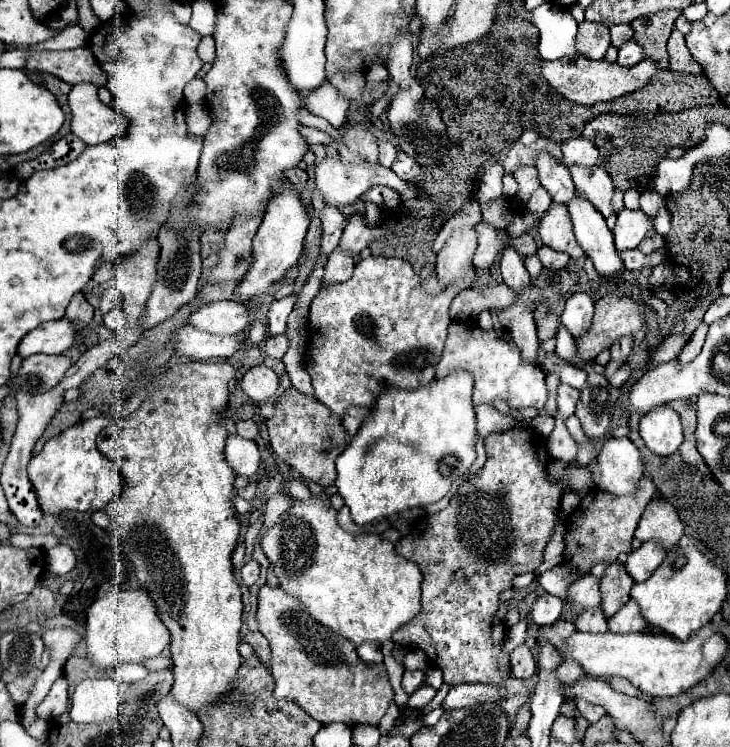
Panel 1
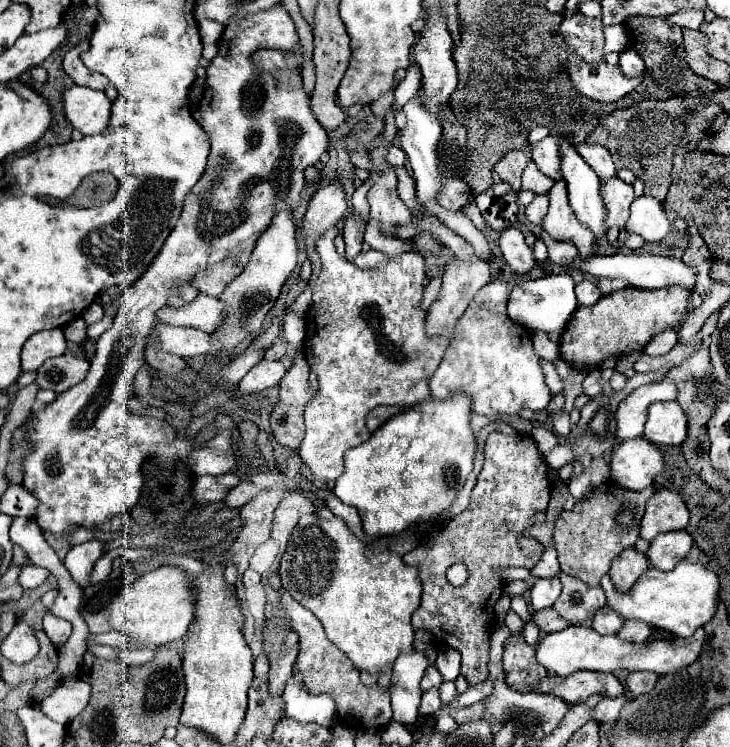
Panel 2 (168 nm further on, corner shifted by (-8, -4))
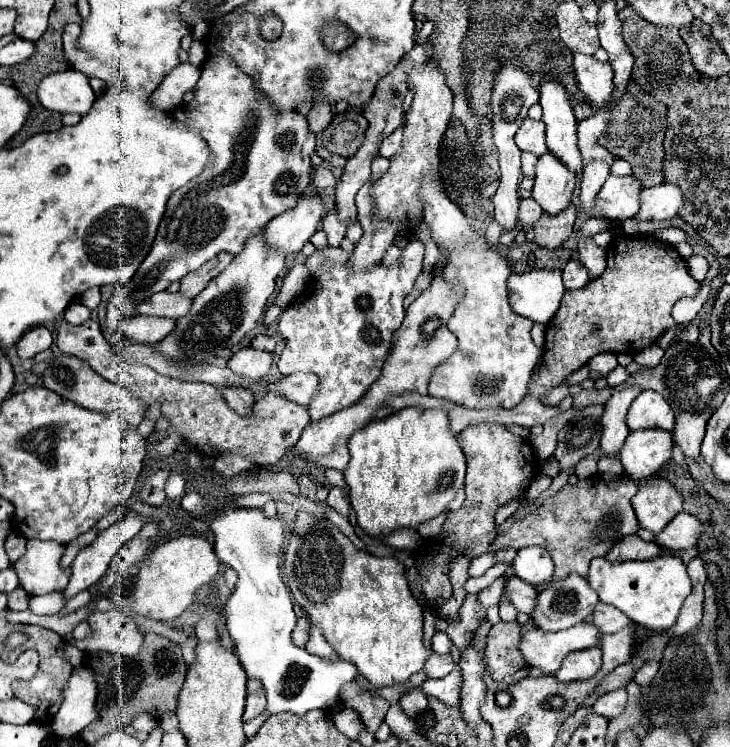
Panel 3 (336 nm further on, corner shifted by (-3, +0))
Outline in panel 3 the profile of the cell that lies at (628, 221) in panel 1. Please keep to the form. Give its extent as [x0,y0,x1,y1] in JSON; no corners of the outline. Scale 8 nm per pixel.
[636,182,684,220]

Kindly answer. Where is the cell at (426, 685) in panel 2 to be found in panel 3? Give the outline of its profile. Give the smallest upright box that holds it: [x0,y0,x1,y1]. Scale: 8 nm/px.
[424,654,454,678]

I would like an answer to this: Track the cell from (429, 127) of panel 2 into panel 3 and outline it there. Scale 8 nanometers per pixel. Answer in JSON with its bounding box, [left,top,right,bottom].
[420,178,542,408]

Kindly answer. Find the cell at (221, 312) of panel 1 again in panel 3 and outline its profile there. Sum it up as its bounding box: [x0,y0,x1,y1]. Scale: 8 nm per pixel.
[138,290,192,318]

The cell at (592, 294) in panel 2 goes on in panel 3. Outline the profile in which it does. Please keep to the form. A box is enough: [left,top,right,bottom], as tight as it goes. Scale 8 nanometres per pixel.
[562,260,590,290]

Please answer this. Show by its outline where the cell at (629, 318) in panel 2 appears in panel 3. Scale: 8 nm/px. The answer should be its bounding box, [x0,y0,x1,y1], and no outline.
[528,236,702,400]

